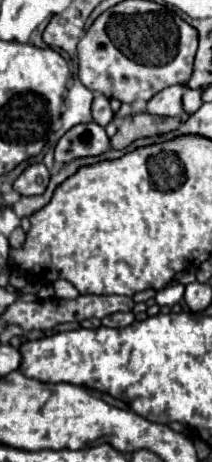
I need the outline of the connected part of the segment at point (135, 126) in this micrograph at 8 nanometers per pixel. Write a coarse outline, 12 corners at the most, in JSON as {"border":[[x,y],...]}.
{"border":[[126,116],[110,140],[124,150],[140,138],[164,136],[178,118]]}

